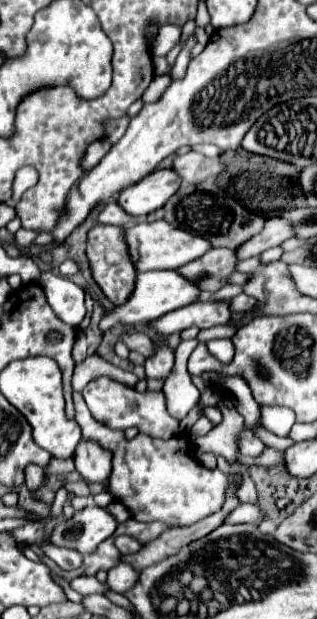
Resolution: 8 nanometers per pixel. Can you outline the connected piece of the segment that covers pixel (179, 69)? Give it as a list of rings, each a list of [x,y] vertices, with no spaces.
[[[191,35],[188,38],[187,43],[177,56],[174,67],[171,70],[170,76],[173,79],[181,79],[184,77],[188,63],[190,61],[190,52],[197,42],[198,40],[195,35]]]

